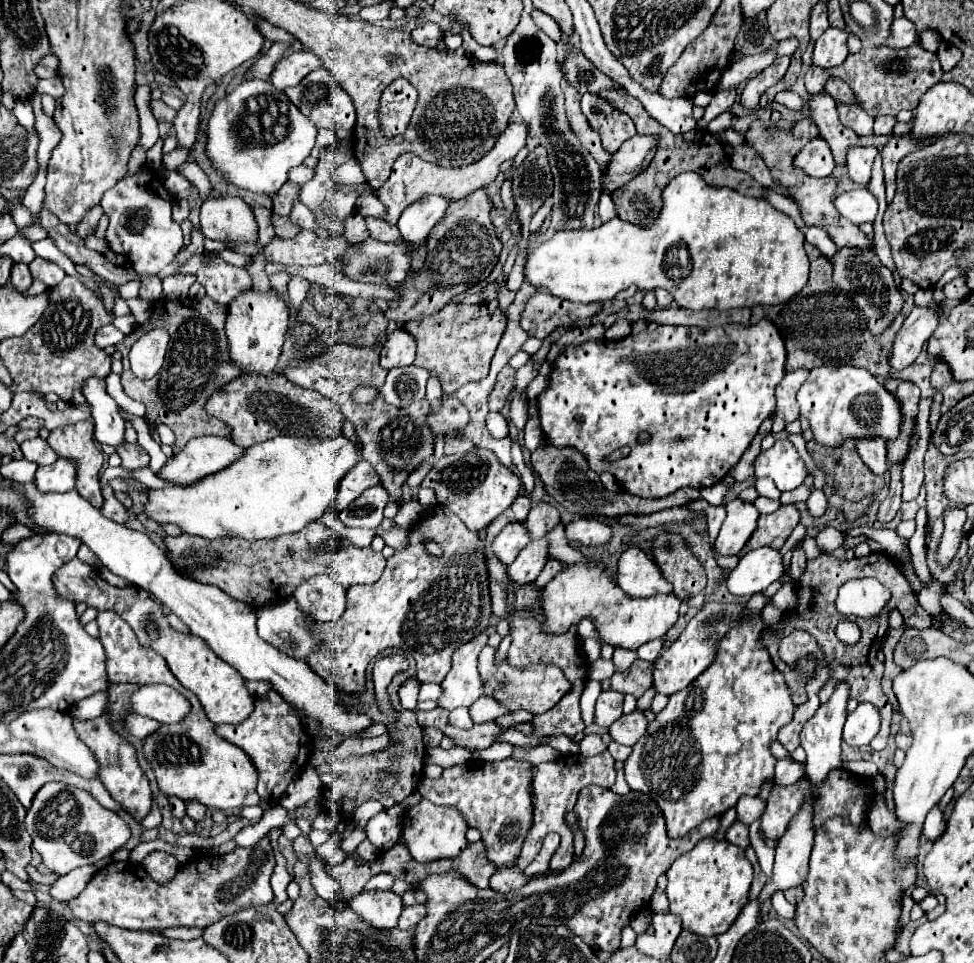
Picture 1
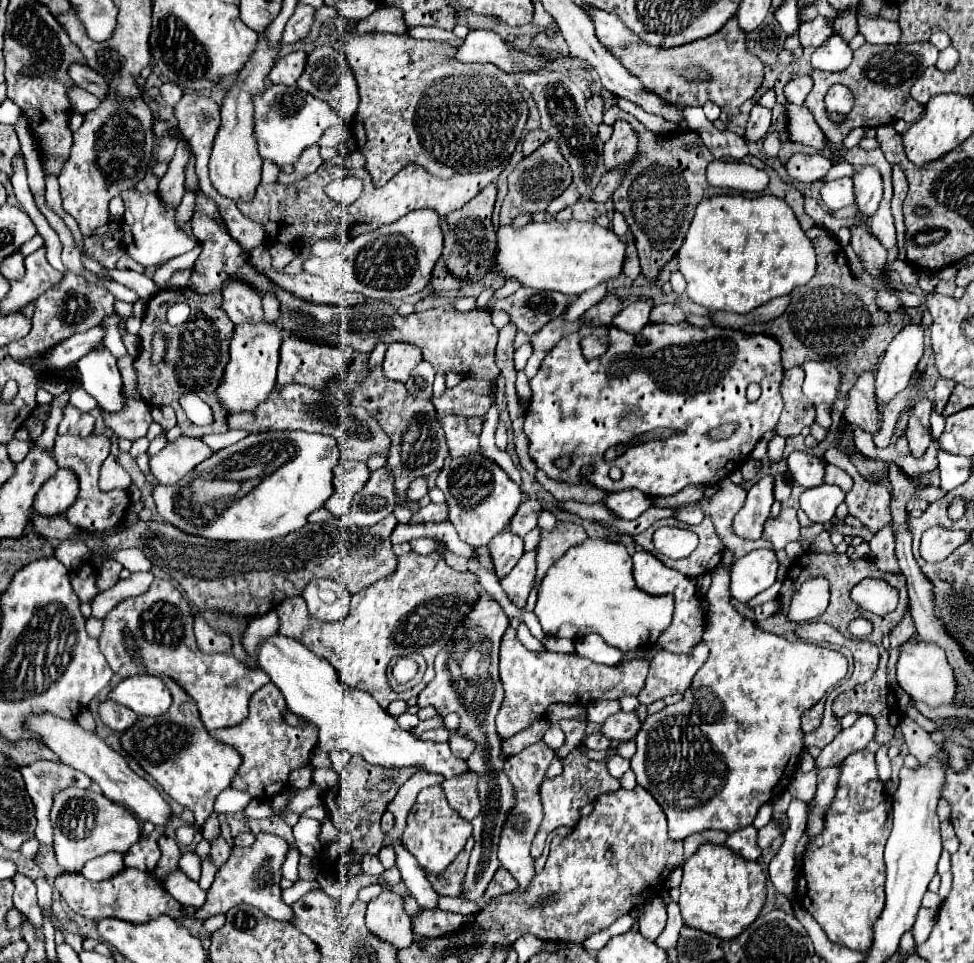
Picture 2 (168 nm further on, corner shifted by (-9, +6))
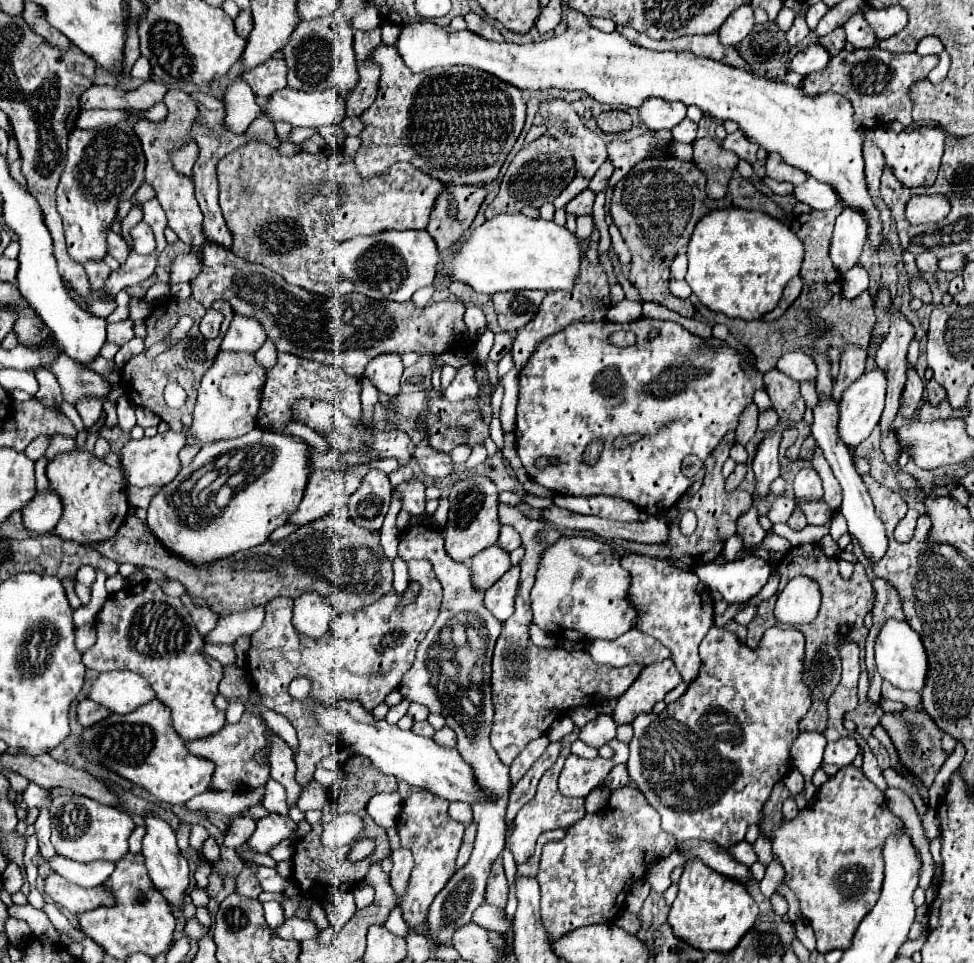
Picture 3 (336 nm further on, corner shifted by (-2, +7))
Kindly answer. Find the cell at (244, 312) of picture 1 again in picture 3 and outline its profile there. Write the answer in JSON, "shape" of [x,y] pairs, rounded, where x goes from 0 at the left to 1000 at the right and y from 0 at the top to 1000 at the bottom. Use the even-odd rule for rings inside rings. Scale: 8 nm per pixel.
{"shape":[[[223,368],[219,380],[215,386],[208,390],[206,401],[202,405],[202,417],[198,426],[198,451],[202,453],[204,459],[219,459],[219,457],[229,457],[229,455],[243,455],[254,451],[264,442],[264,426],[268,417],[268,401],[272,401],[274,393],[274,382],[270,382],[264,374],[262,368]]]}

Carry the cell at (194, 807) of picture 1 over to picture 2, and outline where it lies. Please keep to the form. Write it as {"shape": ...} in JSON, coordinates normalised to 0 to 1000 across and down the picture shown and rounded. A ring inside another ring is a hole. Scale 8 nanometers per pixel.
{"shape":[[[218,844],[218,846],[214,848],[214,853],[211,853],[209,861],[207,861],[207,869],[209,869],[211,873],[216,873],[216,875],[226,869],[226,855],[224,855],[222,844]]]}

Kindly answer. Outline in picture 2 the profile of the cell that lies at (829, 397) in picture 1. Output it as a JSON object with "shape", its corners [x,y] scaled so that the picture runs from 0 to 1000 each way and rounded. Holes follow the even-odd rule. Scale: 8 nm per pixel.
{"shape":[[[830,375],[823,379],[828,394],[825,394],[825,410],[834,416],[834,421],[850,418],[852,423],[867,425],[867,418],[871,412],[860,410],[860,398],[862,387],[858,381],[850,375]]]}

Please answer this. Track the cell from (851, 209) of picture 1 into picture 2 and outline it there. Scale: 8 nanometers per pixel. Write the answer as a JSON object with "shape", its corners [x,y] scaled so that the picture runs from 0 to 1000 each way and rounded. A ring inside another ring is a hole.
{"shape":[[[864,184],[846,190],[846,194],[842,196],[842,205],[850,217],[864,217],[869,213],[875,213],[875,198],[875,186]]]}

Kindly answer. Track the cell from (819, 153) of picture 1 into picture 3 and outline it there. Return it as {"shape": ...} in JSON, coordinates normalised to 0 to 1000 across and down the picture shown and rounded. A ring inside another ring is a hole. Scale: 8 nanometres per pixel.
{"shape":[[[790,160],[787,162],[787,183],[800,189],[812,189],[816,193],[820,193],[822,189],[826,189],[831,183],[824,177],[818,177],[816,172],[810,172],[800,160]]]}

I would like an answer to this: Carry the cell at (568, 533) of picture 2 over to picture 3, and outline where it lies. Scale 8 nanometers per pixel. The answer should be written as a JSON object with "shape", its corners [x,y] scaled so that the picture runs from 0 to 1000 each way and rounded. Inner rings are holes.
{"shape":[[[518,523],[512,525],[514,544],[525,544],[537,561],[539,579],[535,582],[534,601],[529,619],[529,638],[516,648],[516,656],[510,663],[508,679],[506,679],[506,758],[504,758],[504,773],[510,779],[514,791],[523,795],[527,787],[551,764],[557,764],[564,754],[584,735],[590,733],[615,733],[621,727],[636,725],[642,717],[652,708],[658,698],[658,690],[648,690],[640,694],[615,692],[607,685],[607,681],[599,675],[584,677],[580,673],[560,675],[551,673],[543,667],[541,648],[545,646],[545,631],[543,631],[543,615],[549,602],[549,594],[555,582],[555,575],[564,569],[564,565],[572,563],[578,555],[560,540],[545,540],[537,536],[533,530],[527,530]],[[584,727],[584,731],[582,731]],[[580,729],[580,731],[574,731]]]}

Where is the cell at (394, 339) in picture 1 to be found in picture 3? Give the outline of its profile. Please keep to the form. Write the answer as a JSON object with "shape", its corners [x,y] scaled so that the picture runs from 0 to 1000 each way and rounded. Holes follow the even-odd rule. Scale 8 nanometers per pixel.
{"shape":[[[391,368],[389,372],[383,372],[375,382],[375,390],[381,393],[387,405],[397,411],[410,407],[412,388],[414,388],[412,368]]]}

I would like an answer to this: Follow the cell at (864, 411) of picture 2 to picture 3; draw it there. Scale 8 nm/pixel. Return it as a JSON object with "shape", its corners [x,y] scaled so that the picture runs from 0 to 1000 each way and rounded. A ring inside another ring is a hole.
{"shape":[[[870,359],[868,366],[863,368],[861,390],[855,399],[855,413],[859,420],[863,417],[866,405],[870,405],[888,386],[888,374],[890,374],[890,366],[880,359]]]}

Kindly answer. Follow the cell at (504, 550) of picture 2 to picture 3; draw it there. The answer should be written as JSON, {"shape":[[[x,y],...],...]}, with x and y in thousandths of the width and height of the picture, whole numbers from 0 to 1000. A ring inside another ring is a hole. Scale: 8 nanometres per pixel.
{"shape":[[[510,565],[494,571],[494,575],[488,575],[484,579],[486,604],[494,613],[504,611],[523,590],[525,590],[523,575],[518,575],[518,571],[514,571]]]}

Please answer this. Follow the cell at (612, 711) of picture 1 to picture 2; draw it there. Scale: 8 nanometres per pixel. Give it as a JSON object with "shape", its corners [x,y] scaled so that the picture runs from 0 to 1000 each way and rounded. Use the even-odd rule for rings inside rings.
{"shape":[[[616,728],[616,730],[606,730],[604,732],[604,749],[610,751],[618,751],[618,747],[622,747],[626,740],[630,742],[630,738],[637,736],[634,728]]]}

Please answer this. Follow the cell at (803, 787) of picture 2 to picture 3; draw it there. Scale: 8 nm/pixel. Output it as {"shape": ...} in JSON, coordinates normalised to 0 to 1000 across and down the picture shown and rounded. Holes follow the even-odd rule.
{"shape":[[[863,766],[855,773],[849,773],[845,783],[845,793],[857,793],[861,798],[874,793],[882,781],[878,766]]]}

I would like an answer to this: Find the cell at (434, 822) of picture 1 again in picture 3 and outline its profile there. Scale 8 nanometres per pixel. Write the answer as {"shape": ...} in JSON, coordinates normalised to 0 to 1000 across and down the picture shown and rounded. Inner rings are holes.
{"shape":[[[428,820],[422,822],[420,829],[414,833],[412,849],[408,854],[412,879],[422,883],[426,891],[426,899],[420,912],[420,926],[412,935],[414,955],[424,964],[430,964],[434,960],[445,933],[467,906],[469,883],[473,879],[477,858],[459,845],[459,837],[461,833],[449,829],[449,825],[440,825],[440,820]]]}

